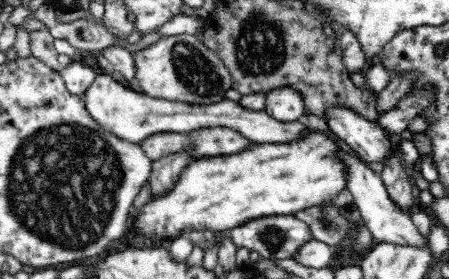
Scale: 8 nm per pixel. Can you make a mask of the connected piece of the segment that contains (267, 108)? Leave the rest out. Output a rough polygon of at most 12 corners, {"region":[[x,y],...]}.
{"region":[[283,87],[265,96],[263,111],[281,122],[302,119],[303,97]]}

